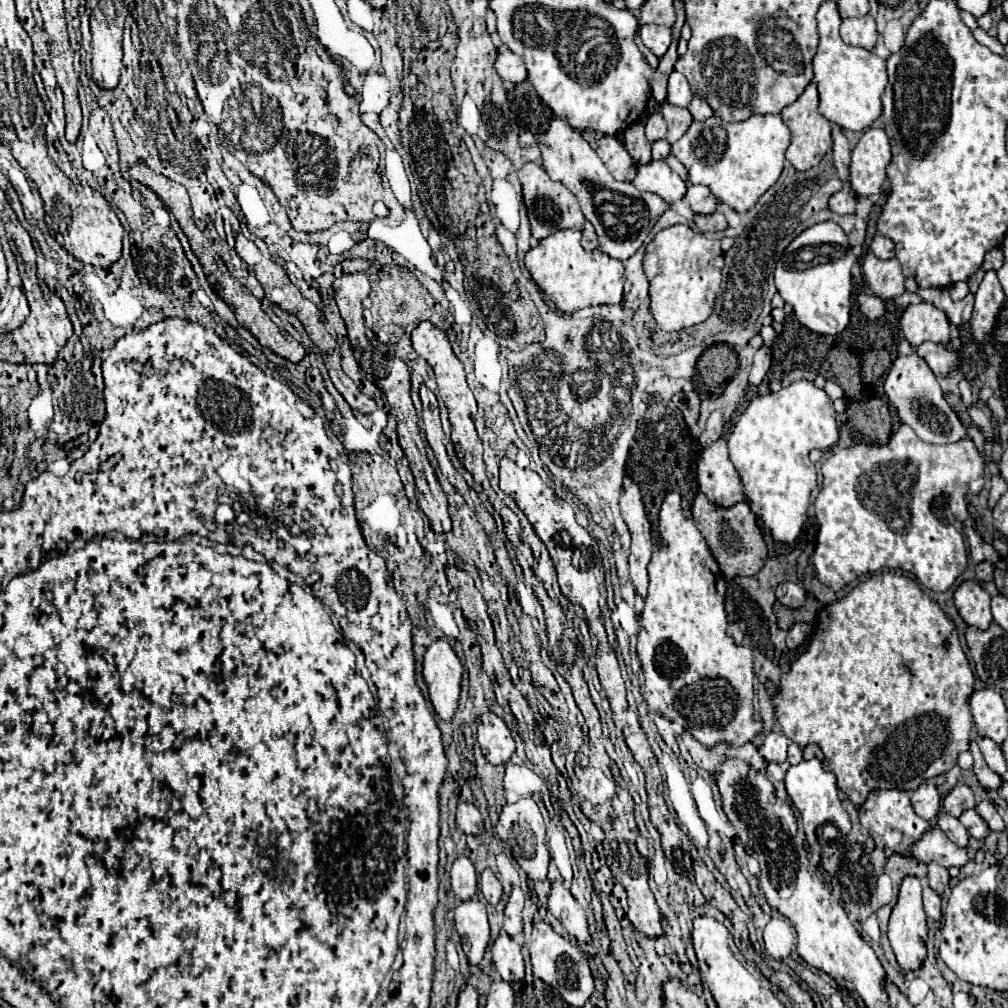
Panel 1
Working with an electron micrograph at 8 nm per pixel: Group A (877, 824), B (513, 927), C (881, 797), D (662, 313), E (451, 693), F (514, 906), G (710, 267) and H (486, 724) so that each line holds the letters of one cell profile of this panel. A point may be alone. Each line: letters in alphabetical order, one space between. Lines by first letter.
A C
B F
D G
E
H

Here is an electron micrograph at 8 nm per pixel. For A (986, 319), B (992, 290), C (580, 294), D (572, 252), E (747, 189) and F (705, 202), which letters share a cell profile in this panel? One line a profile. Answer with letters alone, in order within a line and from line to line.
A B
C D
E
F

